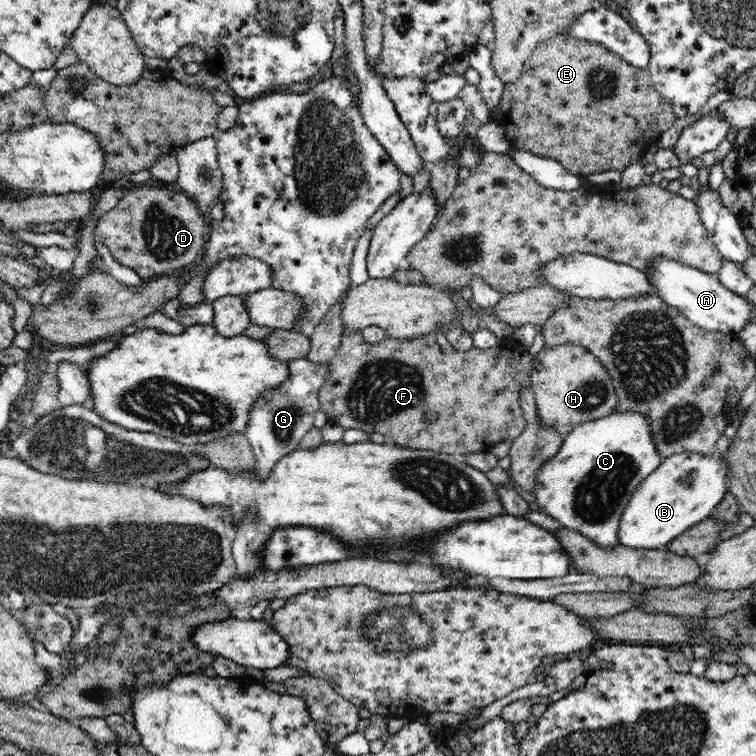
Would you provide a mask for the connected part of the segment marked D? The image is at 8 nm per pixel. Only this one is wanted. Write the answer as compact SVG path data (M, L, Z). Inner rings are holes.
M135 186L98 220L93 233L114 258L132 268L142 279L188 270L204 251L204 226L194 202L174 186L152 188Z

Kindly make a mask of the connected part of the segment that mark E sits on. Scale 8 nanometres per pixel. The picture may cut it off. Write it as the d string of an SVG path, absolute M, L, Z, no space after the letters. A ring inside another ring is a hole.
M560 32L555 37L542 42L533 51L530 58L526 60L520 76L514 82L505 83L499 107L500 112L498 112L494 122L503 128L506 138L512 144L513 148L531 152L536 156L557 160L570 172L579 175L583 179L586 179L590 174L598 174L598 172L606 172L607 170L618 170L618 172L622 172L626 166L636 163L641 155L648 152L649 149L653 149L662 132L668 130L677 119L671 105L662 98L662 95L653 86L648 68L639 69L632 66L628 62L621 60L615 53L605 49L604 46L594 45L592 42L577 41L576 38L566 35L565 32Z

